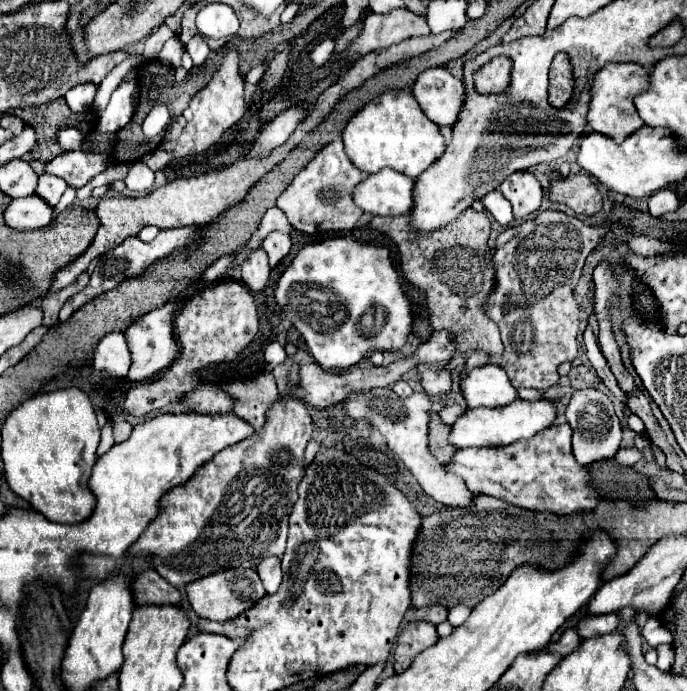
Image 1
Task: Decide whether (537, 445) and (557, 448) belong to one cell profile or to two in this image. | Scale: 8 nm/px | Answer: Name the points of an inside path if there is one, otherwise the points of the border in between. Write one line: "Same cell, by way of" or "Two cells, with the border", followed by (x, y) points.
Same cell, by way of (547, 445)

